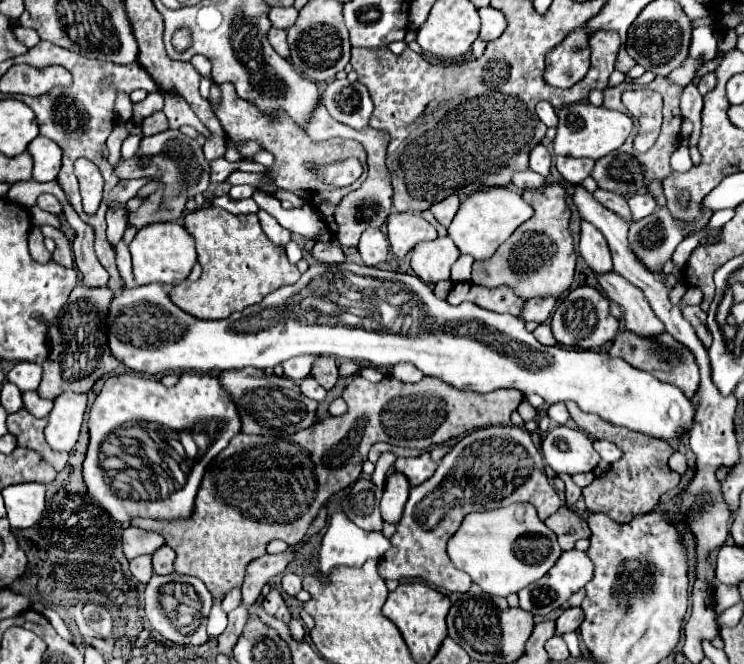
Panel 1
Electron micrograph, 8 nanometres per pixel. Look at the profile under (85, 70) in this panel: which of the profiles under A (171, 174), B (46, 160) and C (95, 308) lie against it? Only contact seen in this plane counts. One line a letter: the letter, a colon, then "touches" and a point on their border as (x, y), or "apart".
A: touches (114, 174)
B: touches (60, 149)
C: touches (110, 289)

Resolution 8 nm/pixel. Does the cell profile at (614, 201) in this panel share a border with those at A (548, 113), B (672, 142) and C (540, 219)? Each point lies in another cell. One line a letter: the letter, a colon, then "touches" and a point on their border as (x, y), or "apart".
A: apart
B: touches (613, 191)
C: apart

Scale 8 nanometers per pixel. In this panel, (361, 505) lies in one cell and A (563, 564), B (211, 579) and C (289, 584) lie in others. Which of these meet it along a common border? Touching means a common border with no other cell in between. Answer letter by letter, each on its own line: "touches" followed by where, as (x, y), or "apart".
A: apart
B: touches (355, 481)
C: apart

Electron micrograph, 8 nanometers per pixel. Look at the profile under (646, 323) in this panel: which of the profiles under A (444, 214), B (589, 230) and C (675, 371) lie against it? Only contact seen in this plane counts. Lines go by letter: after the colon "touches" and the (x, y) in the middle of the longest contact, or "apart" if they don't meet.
A: apart
B: touches (604, 273)
C: touches (643, 337)

